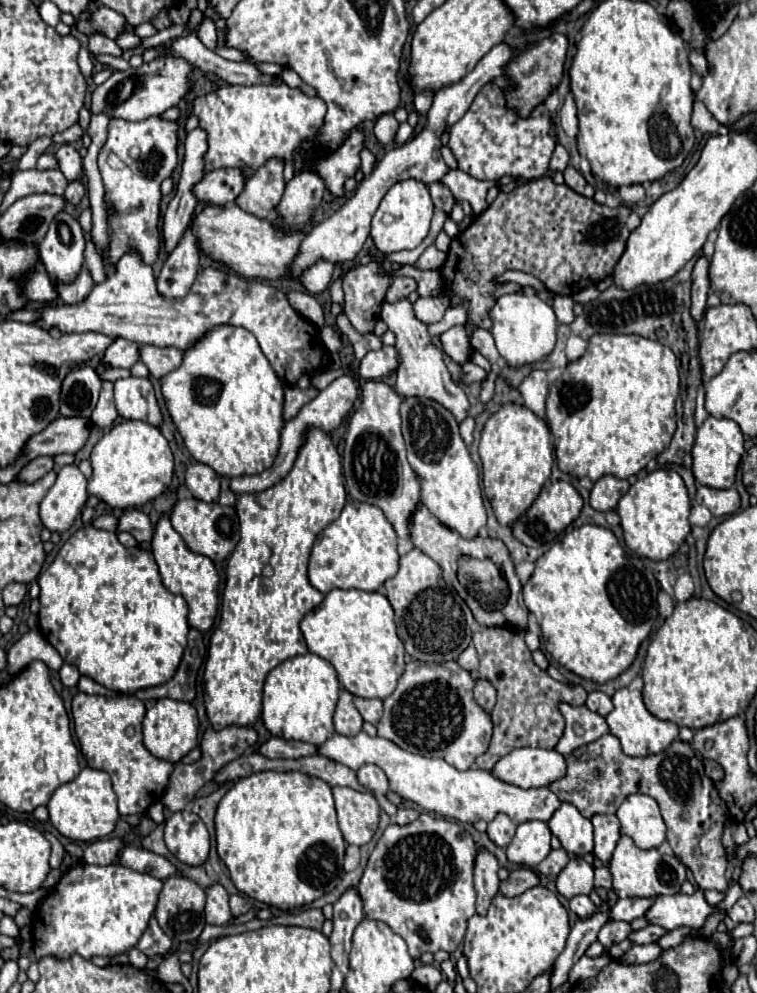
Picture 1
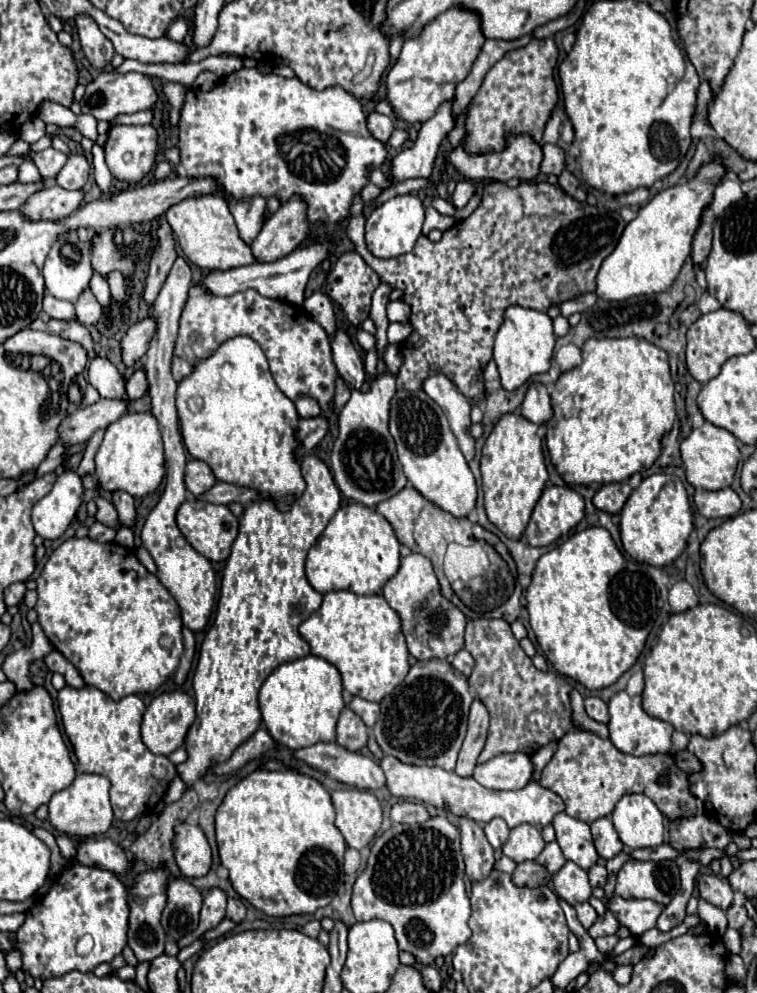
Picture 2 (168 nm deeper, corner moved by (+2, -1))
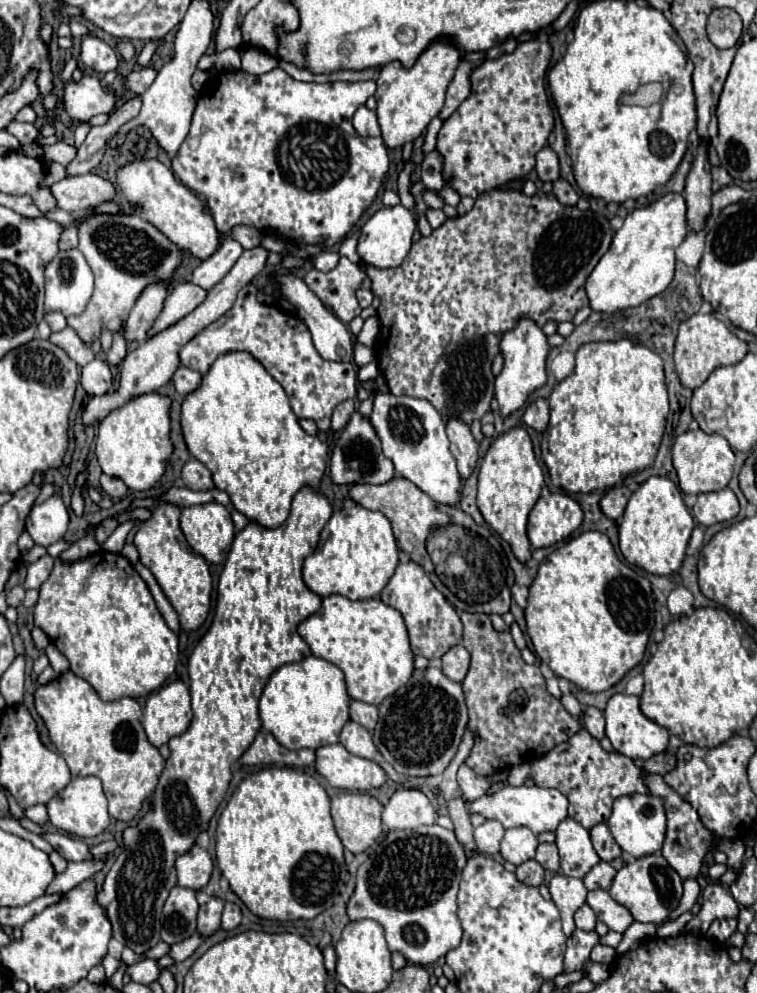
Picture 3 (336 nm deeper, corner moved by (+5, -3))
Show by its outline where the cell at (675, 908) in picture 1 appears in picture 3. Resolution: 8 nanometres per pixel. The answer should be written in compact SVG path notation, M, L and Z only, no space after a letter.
M592 890L588 892L586 904L596 912L596 916L614 932L624 934L626 928L634 922L628 908L618 904L606 890Z

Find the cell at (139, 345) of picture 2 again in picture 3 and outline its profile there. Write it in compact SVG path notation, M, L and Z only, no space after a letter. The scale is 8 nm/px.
M184 282L184 284L174 286L164 300L162 312L158 314L152 328L148 330L148 338L160 334L162 330L174 326L178 320L182 320L184 316L194 312L206 300L206 296L208 296L208 290L204 290L192 282Z

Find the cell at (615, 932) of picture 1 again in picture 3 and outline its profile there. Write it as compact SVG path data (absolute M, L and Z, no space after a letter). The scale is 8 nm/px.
M594 946L592 954L590 954L590 960L592 962L602 962L602 964L612 964L616 960L616 950L610 948L610 946Z

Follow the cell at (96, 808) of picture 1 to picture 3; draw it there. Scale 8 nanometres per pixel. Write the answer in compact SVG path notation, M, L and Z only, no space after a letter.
M96 776L72 778L72 782L64 790L60 790L46 806L48 806L48 816L50 816L52 826L56 826L58 830L64 830L68 834L80 836L80 838L98 836L110 824L108 802L106 802L104 790L102 790L102 782Z

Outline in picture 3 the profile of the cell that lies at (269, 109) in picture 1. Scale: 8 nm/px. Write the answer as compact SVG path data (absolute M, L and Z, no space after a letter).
M274 68L268 74L248 74L244 70L236 70L236 72L222 72L218 76L214 76L206 86L204 86L204 96L200 92L198 96L198 104L192 116L192 126L190 132L186 136L186 140L182 142L178 154L172 158L172 170L174 174L194 192L206 196L208 200L208 208L212 210L212 216L216 220L216 228L220 232L230 232L234 226L238 224L246 224L246 226L254 226L260 228L264 232L274 230L276 236L280 236L286 242L292 240L302 240L302 242L318 242L318 240L326 240L324 246L334 246L336 242L340 242L346 234L352 232L352 228L358 224L358 220L362 218L364 210L372 204L372 200L376 198L384 176L388 172L388 150L384 146L382 138L362 138L354 126L352 126L352 116L356 112L358 106L362 106L368 96L372 96L376 90L376 82L368 80L368 82L332 82L332 84L308 84L308 82L298 82L292 76L288 76L282 68Z

